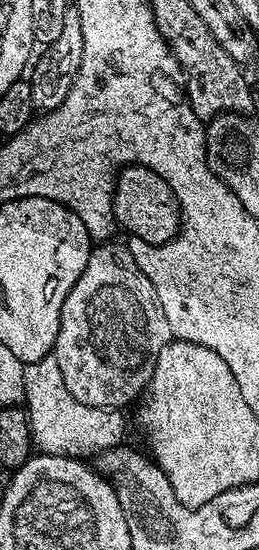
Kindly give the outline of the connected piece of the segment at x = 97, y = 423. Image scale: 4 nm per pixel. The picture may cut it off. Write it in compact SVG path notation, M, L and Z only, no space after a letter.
M52 355L45 357L45 365L28 366L25 374L25 400L29 414L29 426L33 432L32 442L41 453L52 453L54 457L82 458L83 453L97 453L103 449L122 444L125 433L125 421L120 412L99 407L87 407L87 403L79 403L71 391L63 383L63 371L59 371L59 363Z

